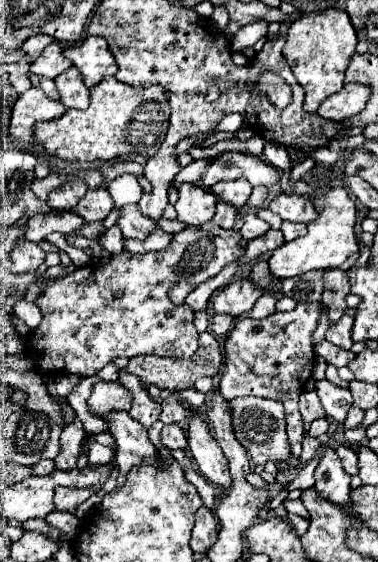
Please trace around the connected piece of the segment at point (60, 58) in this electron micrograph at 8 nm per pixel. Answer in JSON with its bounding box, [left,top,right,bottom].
[31,41,71,79]

